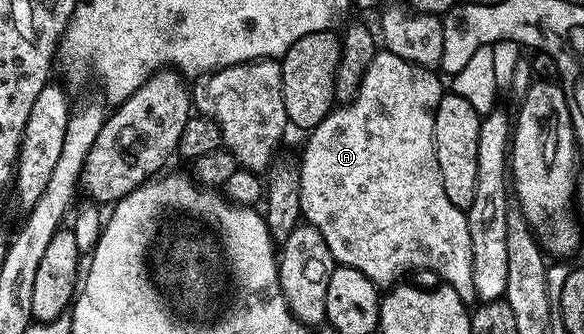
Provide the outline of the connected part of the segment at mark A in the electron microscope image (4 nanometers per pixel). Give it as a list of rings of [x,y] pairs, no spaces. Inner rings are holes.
[[[385,49],[379,50],[372,57],[368,69],[358,86],[356,97],[351,103],[338,105],[331,110],[329,115],[309,132],[306,148],[300,154],[300,205],[302,206],[302,219],[311,223],[316,229],[320,229],[320,237],[328,245],[335,264],[360,269],[364,277],[371,279],[376,285],[390,285],[401,271],[410,271],[413,267],[423,267],[426,271],[435,271],[445,286],[456,289],[456,293],[468,305],[475,302],[474,286],[472,285],[472,237],[468,237],[468,221],[463,208],[452,205],[448,201],[448,193],[444,193],[444,185],[440,177],[440,165],[436,161],[436,149],[434,148],[434,114],[440,105],[444,94],[443,80],[428,67],[421,67],[415,63],[404,61],[404,57],[396,57],[396,53]]]

